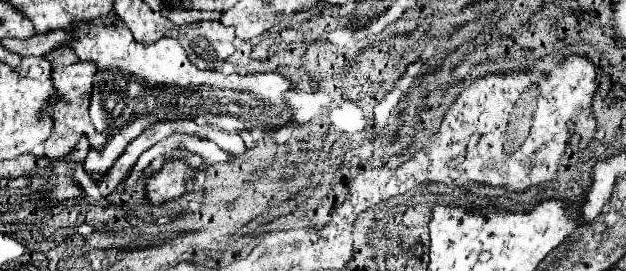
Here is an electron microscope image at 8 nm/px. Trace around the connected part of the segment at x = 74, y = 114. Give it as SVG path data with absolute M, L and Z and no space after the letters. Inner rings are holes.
M60 47L56 51L50 51L46 55L46 59L52 63L52 79L54 79L54 87L56 87L56 97L52 99L54 129L52 129L52 135L46 139L46 155L50 159L64 157L78 143L80 135L88 135L88 141L92 147L104 145L106 137L94 129L90 115L88 115L88 103L90 103L94 73L96 73L94 63L92 61L82 63L70 47Z

